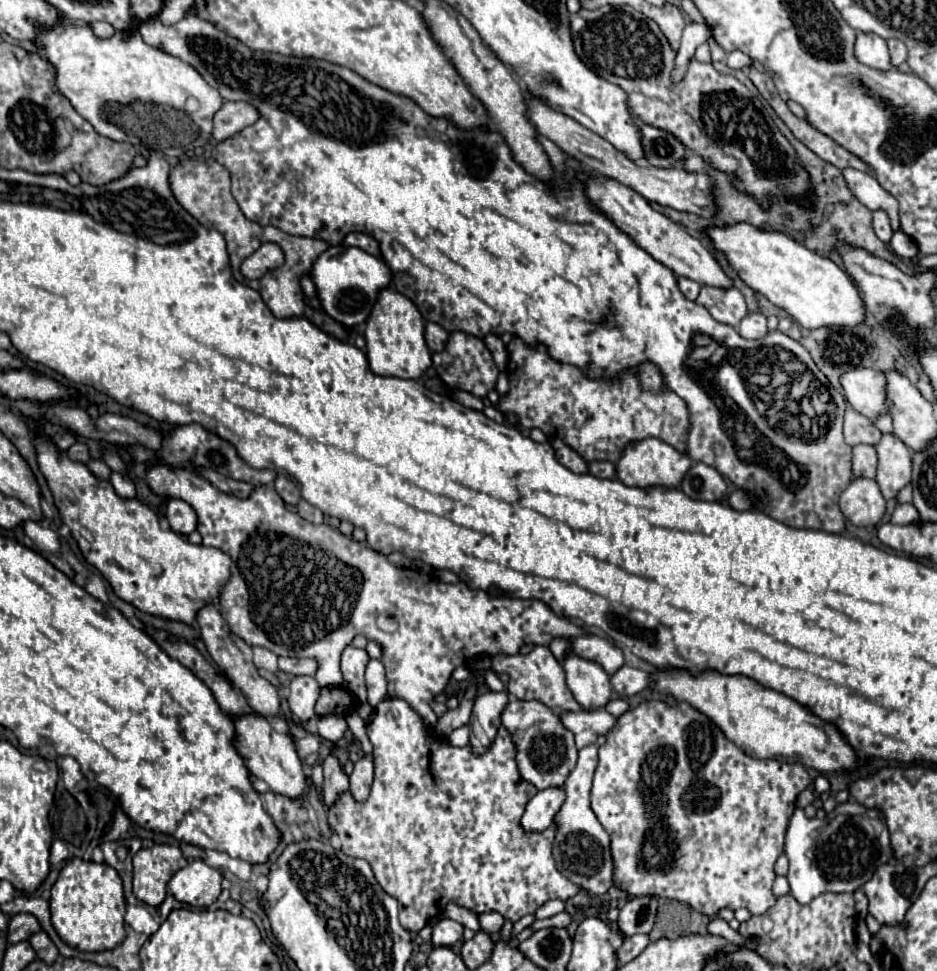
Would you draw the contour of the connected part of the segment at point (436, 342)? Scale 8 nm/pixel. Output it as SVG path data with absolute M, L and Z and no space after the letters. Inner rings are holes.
M433 322L427 324L425 340L427 340L427 346L431 352L441 352L447 344L447 338L449 338L449 334L439 324L433 324Z

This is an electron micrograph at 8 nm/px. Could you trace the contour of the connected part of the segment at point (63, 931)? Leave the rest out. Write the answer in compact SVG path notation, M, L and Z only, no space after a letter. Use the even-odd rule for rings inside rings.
M71 858L61 868L57 882L51 888L51 920L57 934L69 946L81 952L99 952L115 948L125 940L125 896L123 884L115 868L97 862Z

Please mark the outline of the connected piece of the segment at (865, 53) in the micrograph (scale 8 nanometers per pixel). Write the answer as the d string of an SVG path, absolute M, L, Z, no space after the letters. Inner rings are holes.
M859 32L857 42L855 42L855 56L859 58L859 62L863 62L869 68L893 70L889 50L887 50L887 42L877 34Z

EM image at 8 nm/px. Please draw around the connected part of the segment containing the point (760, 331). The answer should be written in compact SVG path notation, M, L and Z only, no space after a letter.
M761 312L747 314L739 324L739 334L743 338L763 338L767 332L767 318Z

